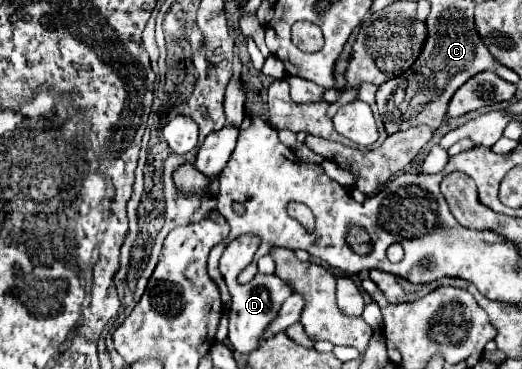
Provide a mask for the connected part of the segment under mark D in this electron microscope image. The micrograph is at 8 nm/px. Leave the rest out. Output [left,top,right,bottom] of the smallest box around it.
[225,273,292,353]

